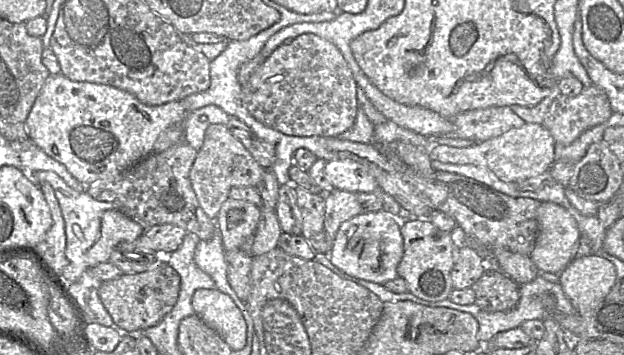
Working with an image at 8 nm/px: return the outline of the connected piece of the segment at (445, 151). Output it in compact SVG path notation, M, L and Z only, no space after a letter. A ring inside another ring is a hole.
M525 123L506 133L475 143L469 147L457 148L437 145L429 154L431 160L452 164L473 164L491 170L504 182L516 182L536 177L550 170L555 162L555 141L550 132L542 125Z

